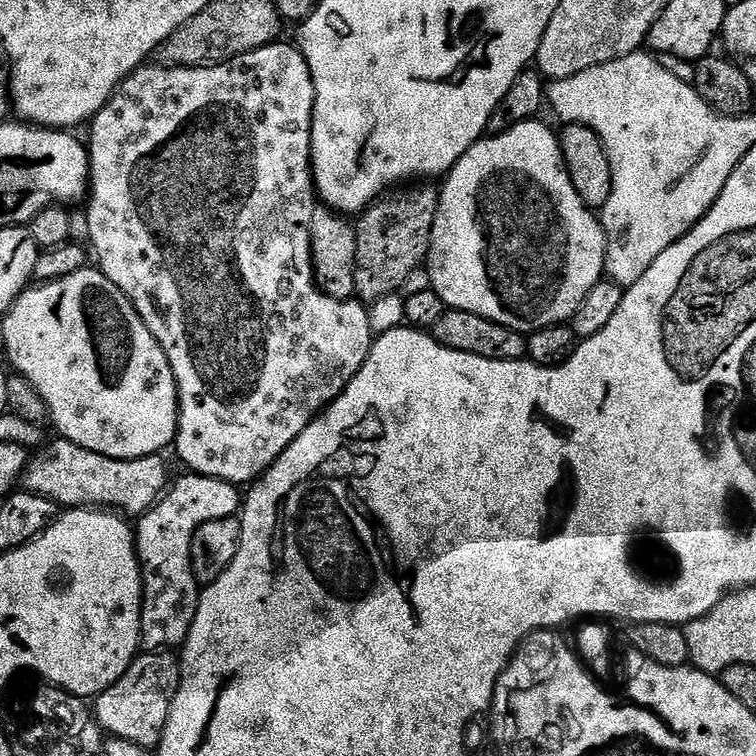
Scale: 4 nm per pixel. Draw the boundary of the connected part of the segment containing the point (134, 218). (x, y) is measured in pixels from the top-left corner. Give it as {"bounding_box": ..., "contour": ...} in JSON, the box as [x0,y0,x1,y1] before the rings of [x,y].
{"bounding_box":[86,43,374,486],"contour":[[[284,43],[267,44],[265,48],[236,56],[226,64],[210,64],[207,68],[169,68],[167,66],[148,68],[149,66],[141,66],[120,83],[120,87],[106,102],[106,106],[102,106],[99,114],[92,117],[90,121],[92,133],[89,134],[88,140],[86,139],[88,171],[90,173],[90,191],[86,197],[88,236],[92,239],[90,248],[92,252],[93,250],[96,251],[97,261],[95,260],[95,263],[100,271],[104,273],[106,278],[110,278],[110,282],[114,282],[114,286],[118,286],[118,290],[122,290],[122,294],[126,294],[128,300],[132,301],[132,305],[138,310],[144,325],[150,330],[150,334],[154,334],[154,338],[162,346],[162,350],[170,362],[170,370],[174,370],[176,389],[180,399],[180,421],[176,427],[174,449],[176,448],[177,454],[180,455],[181,462],[188,467],[185,469],[189,473],[218,478],[237,486],[248,486],[259,480],[271,468],[273,462],[287,450],[290,442],[294,442],[298,438],[298,434],[302,434],[302,430],[306,430],[306,426],[310,426],[312,420],[316,419],[328,405],[335,402],[344,393],[349,382],[362,370],[374,343],[374,333],[370,326],[368,308],[356,298],[350,300],[330,298],[317,286],[316,275],[312,273],[310,218],[314,218],[314,210],[318,206],[318,192],[312,179],[312,115],[314,114],[317,97],[314,94],[312,65],[306,62],[303,51],[299,47],[291,48],[290,45]]]}

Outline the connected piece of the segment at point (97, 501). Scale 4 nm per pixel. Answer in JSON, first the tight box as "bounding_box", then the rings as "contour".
{"bounding_box":[22,438,170,518],"contour":[[[56,438],[53,444],[45,443],[39,450],[31,453],[24,471],[22,488],[23,491],[54,501],[64,510],[122,510],[125,517],[139,518],[152,508],[169,487],[170,479],[168,480],[164,458],[157,454],[137,460],[115,460],[94,450],[86,450],[69,440]]]}

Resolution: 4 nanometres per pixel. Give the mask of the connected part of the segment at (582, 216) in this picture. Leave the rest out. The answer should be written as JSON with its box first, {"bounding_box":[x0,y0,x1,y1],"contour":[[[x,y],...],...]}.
{"bounding_box":[426,118,608,334],"contour":[[[540,118],[524,120],[515,124],[510,130],[493,136],[485,135],[477,144],[472,144],[470,150],[462,154],[456,165],[447,173],[439,189],[440,205],[438,214],[434,218],[432,227],[432,241],[428,247],[426,267],[431,280],[431,289],[442,298],[442,302],[449,308],[466,310],[470,314],[478,314],[482,318],[490,318],[490,322],[498,322],[516,332],[531,334],[543,328],[555,328],[571,321],[573,314],[582,306],[586,294],[594,290],[594,286],[605,275],[604,263],[606,262],[606,246],[608,236],[604,232],[601,217],[593,209],[587,208],[578,198],[578,190],[574,190],[574,182],[570,182],[570,174],[566,170],[564,155],[560,149],[560,138],[555,131],[551,132]]]}

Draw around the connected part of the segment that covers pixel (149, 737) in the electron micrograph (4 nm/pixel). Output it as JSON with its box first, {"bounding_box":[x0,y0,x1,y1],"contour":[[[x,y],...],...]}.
{"bounding_box":[94,650,180,749],"contour":[[[168,650],[137,655],[132,665],[94,700],[94,720],[108,731],[109,737],[136,744],[139,748],[157,749],[168,721],[168,711],[180,685],[180,662]]]}

